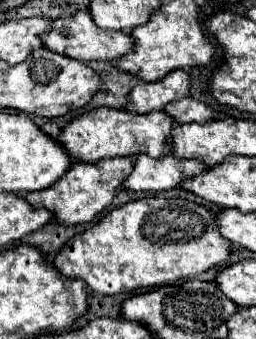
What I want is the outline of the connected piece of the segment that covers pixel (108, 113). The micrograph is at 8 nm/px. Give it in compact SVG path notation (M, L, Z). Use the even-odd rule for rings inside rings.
M93 108L79 118L75 118L63 132L59 134L59 142L67 148L67 152L81 160L81 162L99 162L103 158L117 158L117 156L139 156L147 154L151 158L161 158L173 152L173 130L175 120L169 118L165 112L147 112L135 114L129 110L115 110L115 108Z

